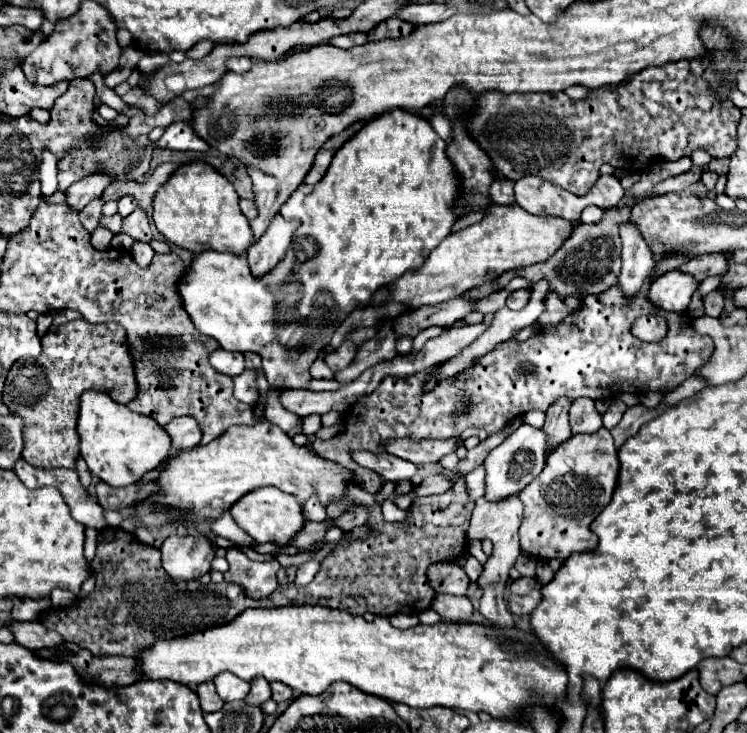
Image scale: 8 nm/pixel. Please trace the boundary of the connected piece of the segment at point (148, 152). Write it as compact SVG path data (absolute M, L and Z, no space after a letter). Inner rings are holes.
M112 132L112 136L108 136L108 140L104 140L104 150L100 148L100 152L92 152L92 148L84 150L80 148L80 152L72 152L72 156L64 156L58 160L58 180L60 180L60 188L68 188L68 182L70 178L68 176L74 176L74 182L78 182L80 178L92 174L92 172L108 172L110 176L118 178L118 180L124 180L124 178L140 178L148 172L150 168L150 158L152 158L152 150L154 150L154 144L148 142L148 138L144 138L144 142L138 142L138 140L130 140L130 138L122 138L118 136L118 132Z

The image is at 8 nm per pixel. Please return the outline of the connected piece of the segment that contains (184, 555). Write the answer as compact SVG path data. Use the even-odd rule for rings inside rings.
M170 536L160 546L162 568L174 580L198 580L210 572L214 546L208 538Z

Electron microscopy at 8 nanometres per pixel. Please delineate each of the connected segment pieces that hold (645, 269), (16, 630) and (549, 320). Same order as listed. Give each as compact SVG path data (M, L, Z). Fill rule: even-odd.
M628 222L622 224L620 238L622 238L622 274L618 286L628 298L632 298L648 282L654 268L654 260L648 244L644 244L644 238L640 236L640 232L636 232L636 228L632 228L632 224Z
M6 620L4 626L12 632L16 644L20 644L24 648L30 648L30 650L48 648L48 646L54 646L54 644L62 642L62 638L60 638L58 632L44 628L38 620L30 620L30 622Z
M552 292L552 296L548 296L548 310L544 312L544 316L540 316L538 324L540 324L542 328L552 326L552 324L560 324L568 314L570 314L570 312L566 310L562 298L560 298L556 292Z

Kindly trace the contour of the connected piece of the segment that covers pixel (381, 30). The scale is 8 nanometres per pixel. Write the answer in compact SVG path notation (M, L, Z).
M394 16L394 18L380 22L376 28L366 32L366 36L370 42L376 42L376 40L386 40L386 38L408 36L412 30L414 30L414 24L408 24L406 20L400 20L398 16Z

